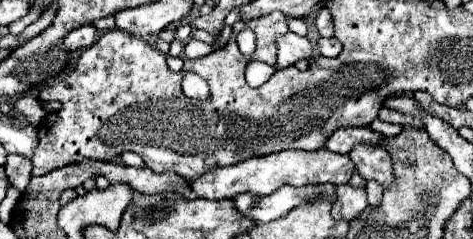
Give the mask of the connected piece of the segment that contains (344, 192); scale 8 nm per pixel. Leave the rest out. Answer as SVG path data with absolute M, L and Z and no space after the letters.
M338 185L334 193L334 205L332 205L332 215L336 219L346 219L352 221L362 213L366 207L366 189L364 187L354 187L354 185Z

